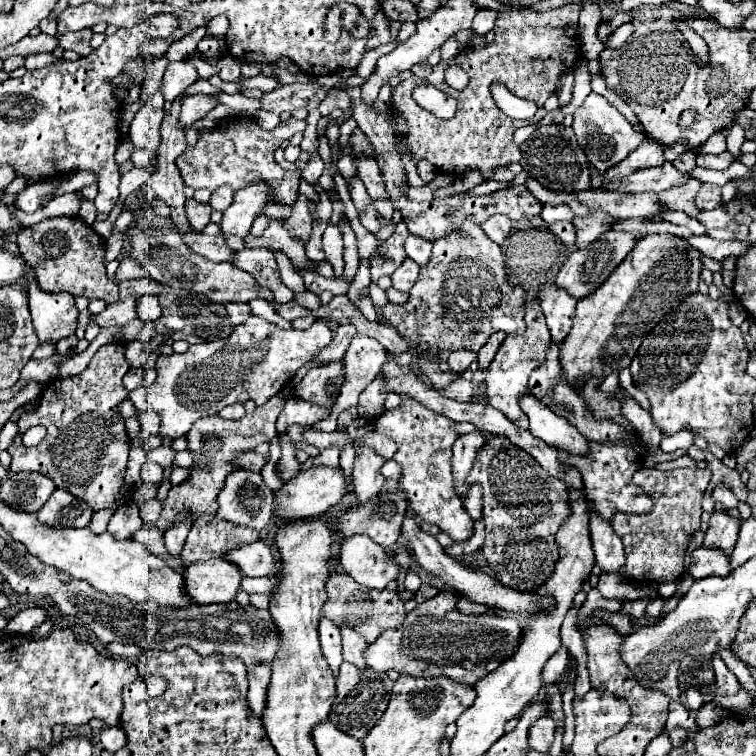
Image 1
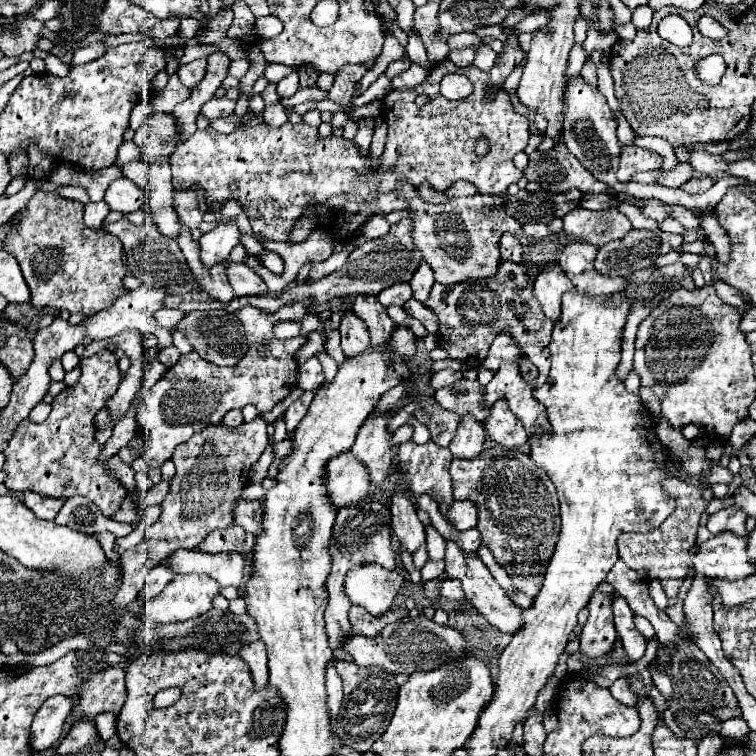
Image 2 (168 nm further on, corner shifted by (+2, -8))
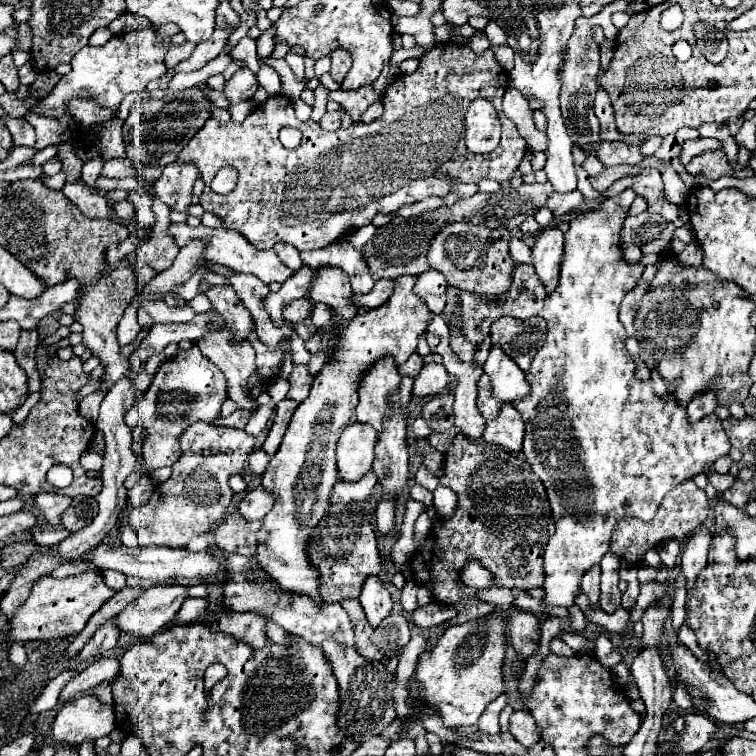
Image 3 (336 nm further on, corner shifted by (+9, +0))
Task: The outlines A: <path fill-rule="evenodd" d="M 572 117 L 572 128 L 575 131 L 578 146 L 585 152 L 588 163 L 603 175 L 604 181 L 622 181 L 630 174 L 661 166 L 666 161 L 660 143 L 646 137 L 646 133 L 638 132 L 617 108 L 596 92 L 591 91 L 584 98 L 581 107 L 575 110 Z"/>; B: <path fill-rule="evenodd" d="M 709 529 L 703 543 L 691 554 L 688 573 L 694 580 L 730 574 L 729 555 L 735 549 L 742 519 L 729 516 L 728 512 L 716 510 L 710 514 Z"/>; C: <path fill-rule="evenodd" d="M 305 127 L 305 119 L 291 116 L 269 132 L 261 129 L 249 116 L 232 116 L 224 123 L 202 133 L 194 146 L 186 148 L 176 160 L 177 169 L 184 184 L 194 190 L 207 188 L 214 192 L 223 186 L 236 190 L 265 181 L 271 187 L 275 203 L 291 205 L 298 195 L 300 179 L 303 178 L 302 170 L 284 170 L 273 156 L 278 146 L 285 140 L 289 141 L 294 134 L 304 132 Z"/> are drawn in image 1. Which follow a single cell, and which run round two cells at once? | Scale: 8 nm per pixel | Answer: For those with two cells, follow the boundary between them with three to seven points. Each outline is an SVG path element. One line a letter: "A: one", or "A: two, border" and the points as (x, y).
A: two, border (646, 137), (631, 152), (610, 167), (603, 176)
B: two, border (702, 545), (719, 549), (728, 556)
C: one

